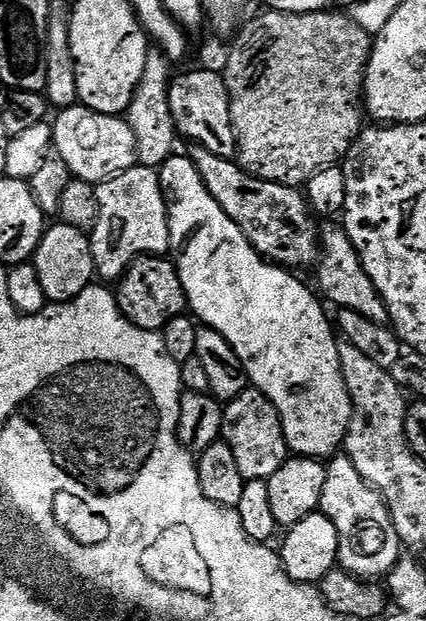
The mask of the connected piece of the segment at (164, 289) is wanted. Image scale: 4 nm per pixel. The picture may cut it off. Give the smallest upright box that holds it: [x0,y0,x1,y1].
[114,256,188,333]

